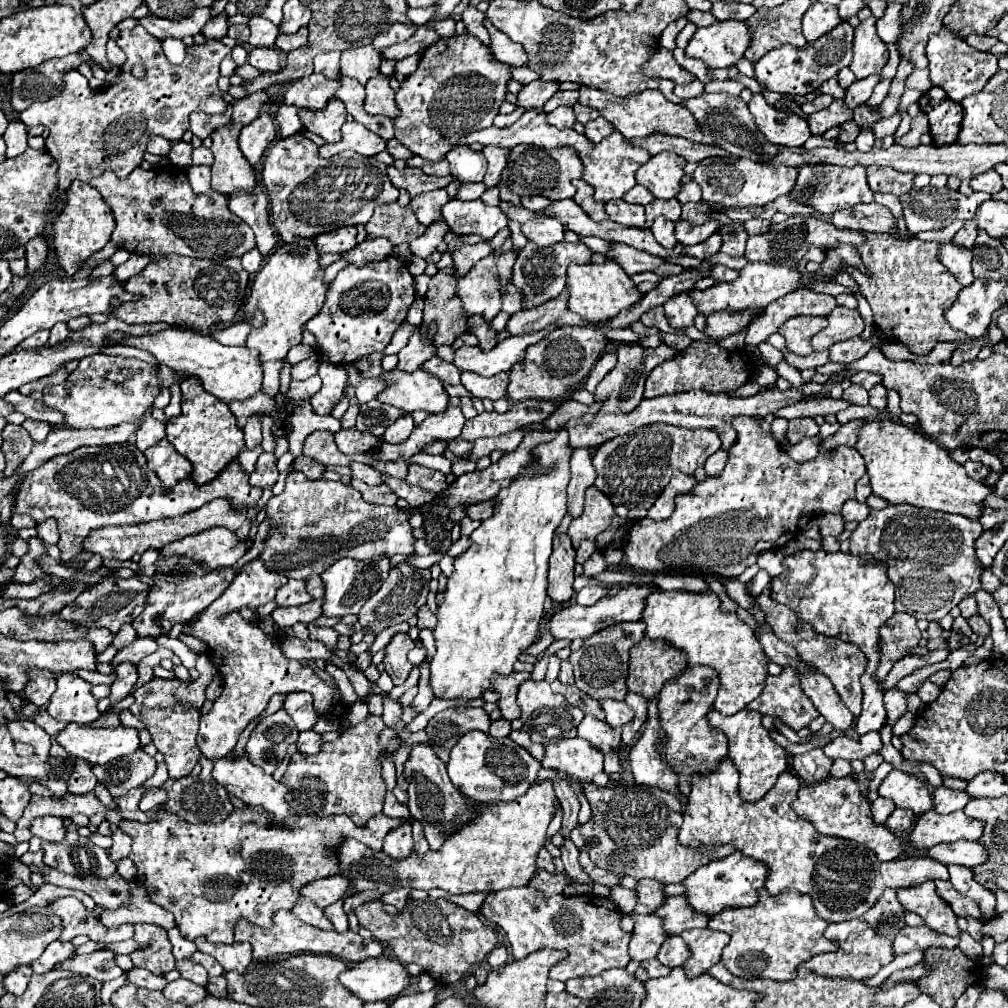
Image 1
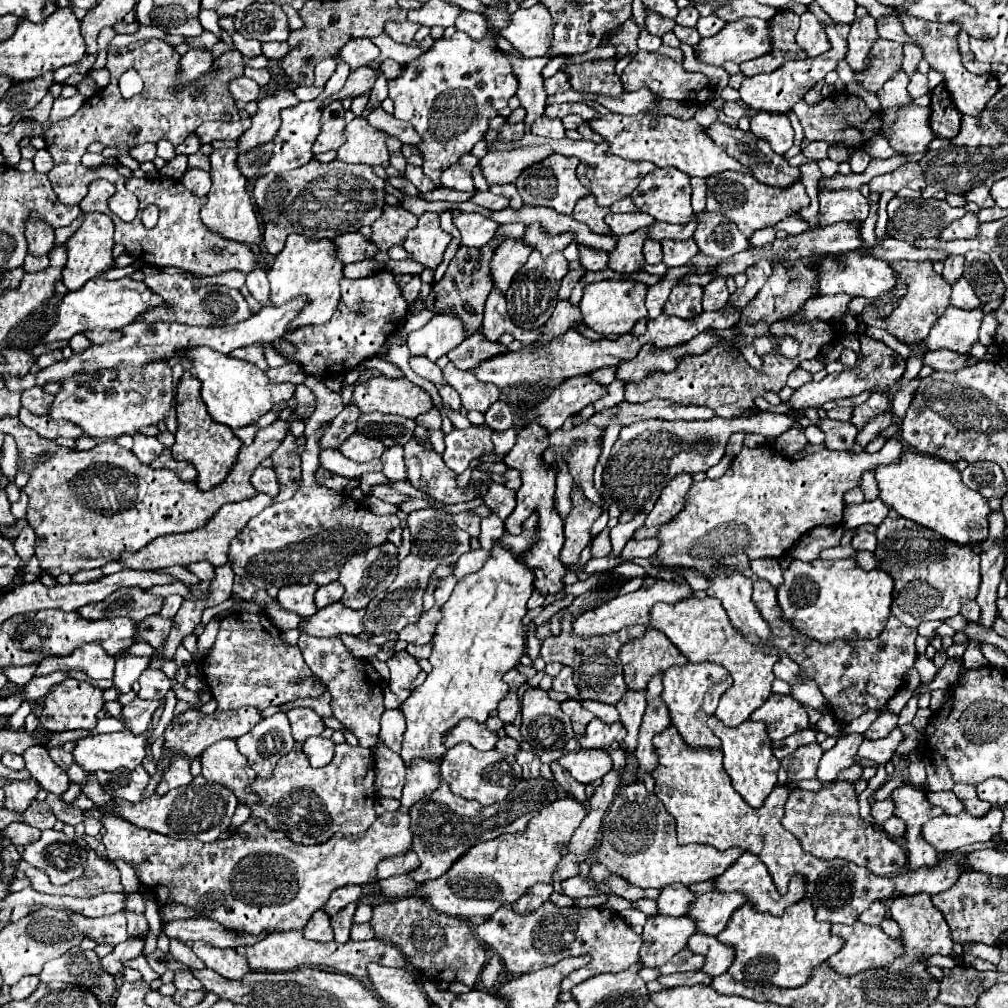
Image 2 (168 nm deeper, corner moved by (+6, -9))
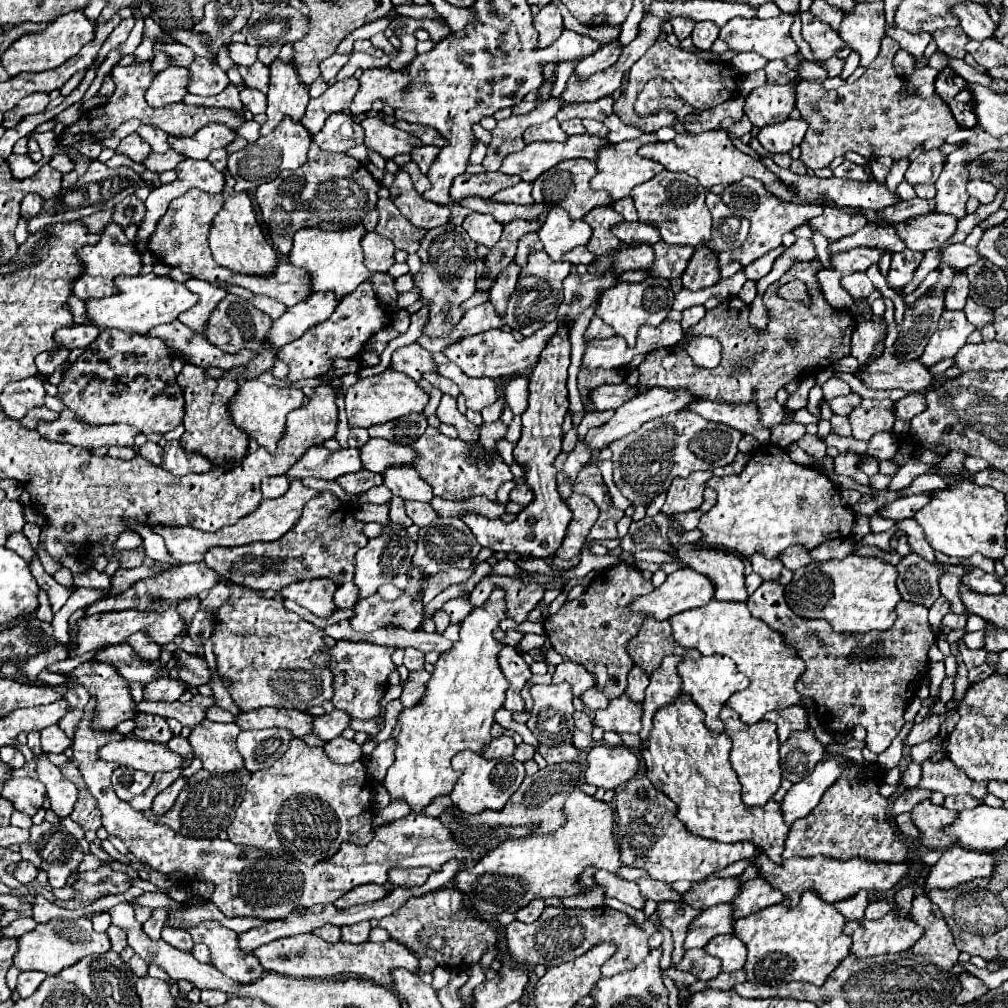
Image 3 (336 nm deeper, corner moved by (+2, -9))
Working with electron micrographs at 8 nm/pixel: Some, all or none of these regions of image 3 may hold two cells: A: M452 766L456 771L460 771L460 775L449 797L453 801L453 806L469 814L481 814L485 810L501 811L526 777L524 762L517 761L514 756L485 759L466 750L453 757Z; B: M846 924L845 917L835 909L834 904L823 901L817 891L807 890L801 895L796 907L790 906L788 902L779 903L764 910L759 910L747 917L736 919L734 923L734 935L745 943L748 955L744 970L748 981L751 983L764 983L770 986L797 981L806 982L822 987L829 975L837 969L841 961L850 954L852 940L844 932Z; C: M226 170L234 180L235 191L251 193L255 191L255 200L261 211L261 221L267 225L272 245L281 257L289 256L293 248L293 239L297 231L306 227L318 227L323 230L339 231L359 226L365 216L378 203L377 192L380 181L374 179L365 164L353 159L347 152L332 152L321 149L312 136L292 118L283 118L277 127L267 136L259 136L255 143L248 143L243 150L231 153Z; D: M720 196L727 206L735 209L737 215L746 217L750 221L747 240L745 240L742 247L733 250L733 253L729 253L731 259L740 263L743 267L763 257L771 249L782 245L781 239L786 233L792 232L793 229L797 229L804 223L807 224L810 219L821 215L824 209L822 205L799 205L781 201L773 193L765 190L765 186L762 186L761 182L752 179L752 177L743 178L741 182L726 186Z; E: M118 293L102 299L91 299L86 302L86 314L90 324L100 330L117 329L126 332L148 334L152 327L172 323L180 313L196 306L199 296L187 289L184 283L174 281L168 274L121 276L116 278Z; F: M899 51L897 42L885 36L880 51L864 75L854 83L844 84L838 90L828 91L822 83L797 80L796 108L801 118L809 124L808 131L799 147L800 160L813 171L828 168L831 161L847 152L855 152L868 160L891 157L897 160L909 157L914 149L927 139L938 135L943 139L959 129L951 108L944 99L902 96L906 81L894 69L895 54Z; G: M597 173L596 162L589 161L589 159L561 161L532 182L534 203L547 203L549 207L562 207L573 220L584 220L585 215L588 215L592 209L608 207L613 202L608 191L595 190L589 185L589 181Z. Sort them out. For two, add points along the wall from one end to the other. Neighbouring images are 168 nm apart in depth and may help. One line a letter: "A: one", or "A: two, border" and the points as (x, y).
A: one
B: one
C: two, border (311, 141), (302, 164), (281, 170), (255, 190)
D: one
E: one
F: one
G: one

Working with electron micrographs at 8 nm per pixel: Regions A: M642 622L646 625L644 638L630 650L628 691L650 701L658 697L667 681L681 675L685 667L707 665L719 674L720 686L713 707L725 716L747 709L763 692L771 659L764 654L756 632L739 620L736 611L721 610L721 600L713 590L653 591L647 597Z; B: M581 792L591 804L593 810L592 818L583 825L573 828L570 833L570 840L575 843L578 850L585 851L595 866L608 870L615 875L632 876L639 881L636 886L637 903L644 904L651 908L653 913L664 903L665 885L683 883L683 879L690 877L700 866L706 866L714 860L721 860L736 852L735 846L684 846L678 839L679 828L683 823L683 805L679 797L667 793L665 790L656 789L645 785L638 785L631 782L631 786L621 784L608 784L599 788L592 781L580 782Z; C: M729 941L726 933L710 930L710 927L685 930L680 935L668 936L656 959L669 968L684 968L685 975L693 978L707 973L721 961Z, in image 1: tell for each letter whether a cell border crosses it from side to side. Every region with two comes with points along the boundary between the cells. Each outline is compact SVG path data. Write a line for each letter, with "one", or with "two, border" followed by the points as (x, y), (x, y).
A: two, border (644, 636), (647, 635), (653, 640), (661, 639), (670, 642), (685, 654), (688, 666)
B: two, border (638, 880), (654, 878), (665, 884)
C: two, border (680, 934), (680, 937), (691, 952), (691, 955), (682, 967)

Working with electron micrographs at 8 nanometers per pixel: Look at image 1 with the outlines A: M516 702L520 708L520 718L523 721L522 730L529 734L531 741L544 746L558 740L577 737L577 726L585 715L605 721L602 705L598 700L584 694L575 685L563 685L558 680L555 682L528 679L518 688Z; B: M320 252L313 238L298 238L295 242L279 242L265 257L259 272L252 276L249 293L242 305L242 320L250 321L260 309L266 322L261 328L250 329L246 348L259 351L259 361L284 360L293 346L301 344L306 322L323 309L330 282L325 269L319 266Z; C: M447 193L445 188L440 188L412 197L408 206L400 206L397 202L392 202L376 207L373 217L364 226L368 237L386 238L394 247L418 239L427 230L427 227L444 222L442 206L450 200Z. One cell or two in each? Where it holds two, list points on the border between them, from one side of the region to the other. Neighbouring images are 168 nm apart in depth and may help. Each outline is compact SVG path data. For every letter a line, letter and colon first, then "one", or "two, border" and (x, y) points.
A: two, border (550, 683), (550, 686), (556, 692), (560, 693), (585, 714)
B: one
C: two, border (410, 204), (415, 217), (426, 227)

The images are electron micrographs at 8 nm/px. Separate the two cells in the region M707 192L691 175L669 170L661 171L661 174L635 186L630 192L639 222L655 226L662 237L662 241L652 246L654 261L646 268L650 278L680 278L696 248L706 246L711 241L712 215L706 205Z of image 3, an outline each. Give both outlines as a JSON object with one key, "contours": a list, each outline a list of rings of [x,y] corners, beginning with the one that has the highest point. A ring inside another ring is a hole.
{"contours":[[[[663,170],[650,181],[635,186],[630,197],[639,222],[655,226],[663,243],[698,248],[706,246],[712,239],[712,215],[706,205],[707,192],[691,175]]],[[[658,241],[652,246],[653,264],[646,268],[650,278],[667,280],[678,279],[684,275],[685,268],[696,251],[696,248],[686,246],[670,246]]]]}

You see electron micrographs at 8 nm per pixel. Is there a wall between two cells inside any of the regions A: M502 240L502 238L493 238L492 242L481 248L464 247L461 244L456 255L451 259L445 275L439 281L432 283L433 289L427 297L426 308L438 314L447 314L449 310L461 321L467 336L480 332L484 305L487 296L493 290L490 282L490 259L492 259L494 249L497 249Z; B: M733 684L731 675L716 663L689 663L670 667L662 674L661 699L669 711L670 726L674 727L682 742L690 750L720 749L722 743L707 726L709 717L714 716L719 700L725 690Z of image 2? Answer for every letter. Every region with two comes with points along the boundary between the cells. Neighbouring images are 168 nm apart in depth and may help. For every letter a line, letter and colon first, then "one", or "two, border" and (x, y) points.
A: one
B: one

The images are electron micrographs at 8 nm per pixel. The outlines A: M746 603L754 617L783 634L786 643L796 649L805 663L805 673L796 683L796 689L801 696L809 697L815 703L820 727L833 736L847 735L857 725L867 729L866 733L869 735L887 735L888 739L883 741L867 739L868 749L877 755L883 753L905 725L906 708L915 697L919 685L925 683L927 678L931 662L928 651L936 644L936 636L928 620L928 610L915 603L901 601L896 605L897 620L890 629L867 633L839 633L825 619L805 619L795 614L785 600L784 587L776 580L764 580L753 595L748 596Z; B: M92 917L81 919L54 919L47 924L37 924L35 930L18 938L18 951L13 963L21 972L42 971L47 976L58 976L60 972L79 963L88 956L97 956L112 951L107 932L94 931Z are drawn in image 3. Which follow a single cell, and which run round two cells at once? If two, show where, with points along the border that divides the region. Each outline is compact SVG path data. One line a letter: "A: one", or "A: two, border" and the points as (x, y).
A: one
B: one

